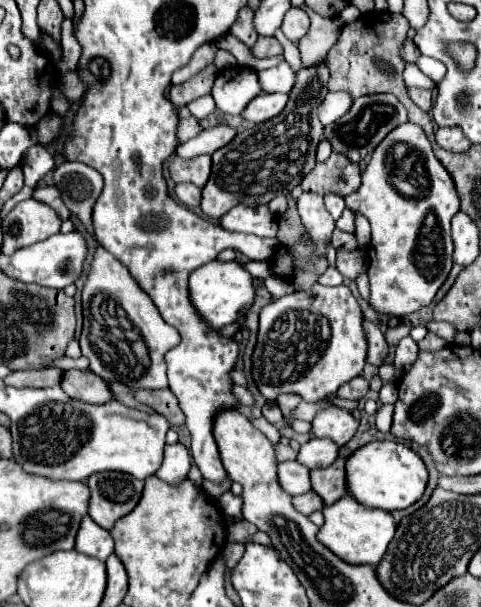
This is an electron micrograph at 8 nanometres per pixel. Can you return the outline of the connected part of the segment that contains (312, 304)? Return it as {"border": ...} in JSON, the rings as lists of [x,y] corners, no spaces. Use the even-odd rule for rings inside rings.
{"border":[[[315,284],[311,290],[293,292],[289,296],[269,302],[259,314],[259,334],[251,356],[253,382],[265,400],[273,402],[283,394],[299,394],[305,402],[323,400],[333,396],[337,388],[351,378],[359,376],[367,356],[367,344],[361,328],[361,308],[347,286],[325,288]]]}

